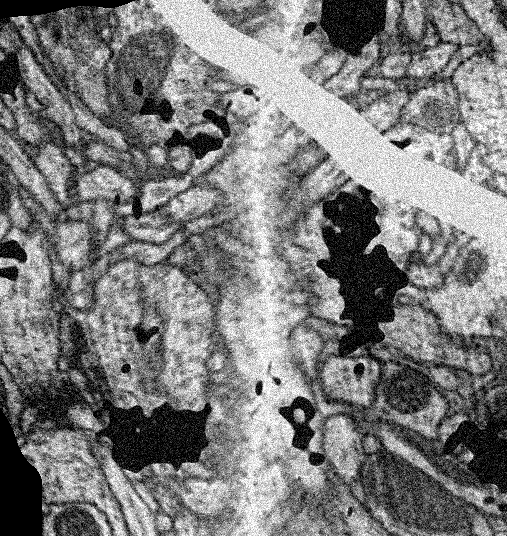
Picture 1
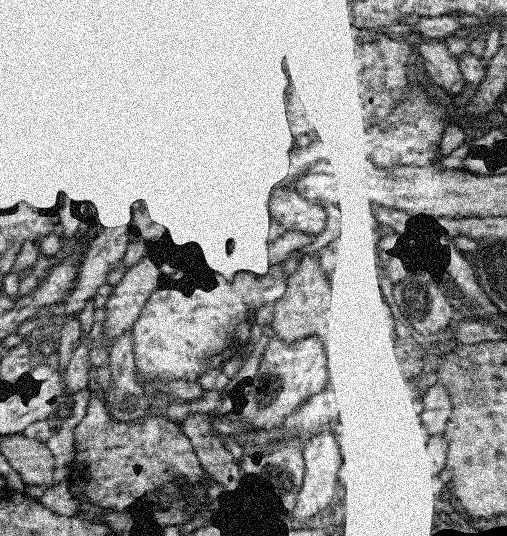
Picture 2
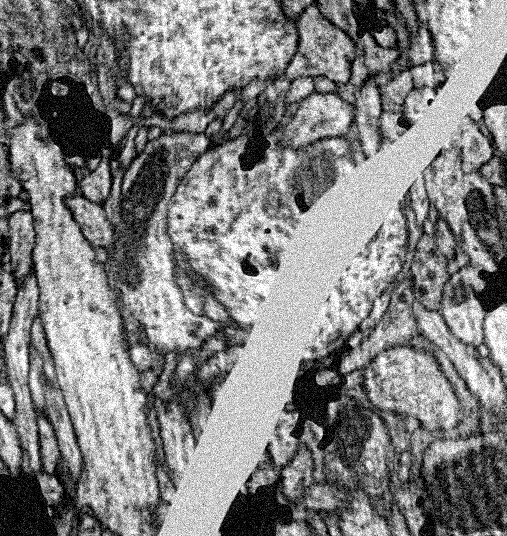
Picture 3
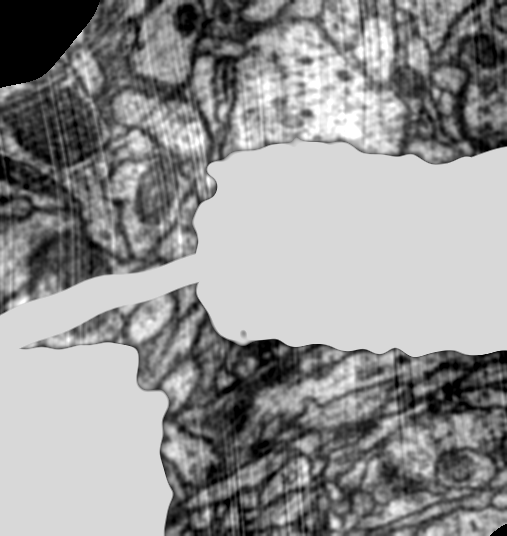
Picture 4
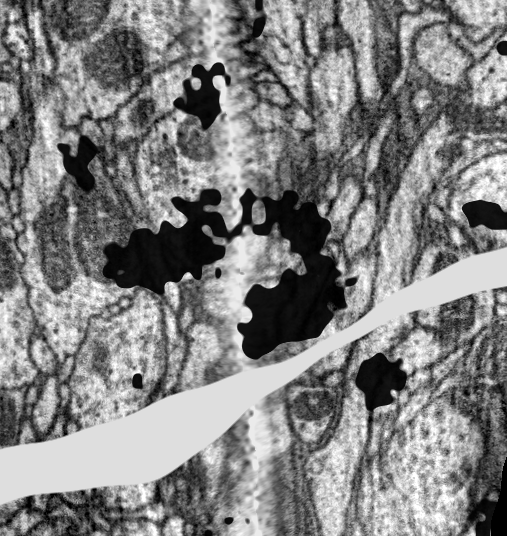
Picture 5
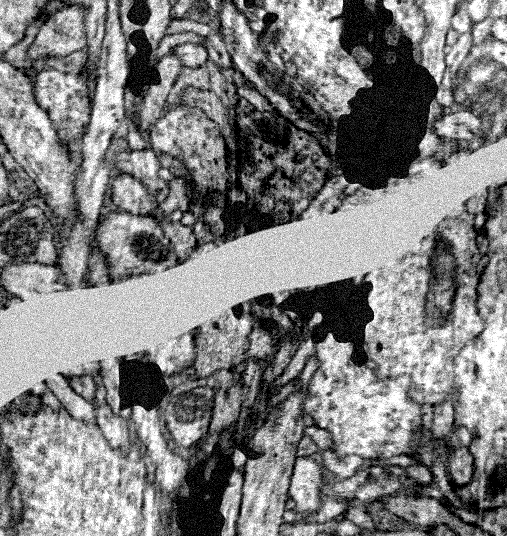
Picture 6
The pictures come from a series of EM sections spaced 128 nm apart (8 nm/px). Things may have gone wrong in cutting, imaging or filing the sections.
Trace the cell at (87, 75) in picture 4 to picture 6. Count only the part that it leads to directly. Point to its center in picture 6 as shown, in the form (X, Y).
(114, 430)

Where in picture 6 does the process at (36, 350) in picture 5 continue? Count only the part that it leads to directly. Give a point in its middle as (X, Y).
(445, 414)

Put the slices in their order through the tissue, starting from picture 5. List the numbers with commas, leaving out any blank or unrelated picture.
5, 6, 2, 1, 4, 3

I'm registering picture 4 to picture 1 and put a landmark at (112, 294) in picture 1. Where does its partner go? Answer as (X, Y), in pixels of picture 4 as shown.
(408, 377)

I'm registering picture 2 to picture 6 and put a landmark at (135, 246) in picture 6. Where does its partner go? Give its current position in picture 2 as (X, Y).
(276, 376)

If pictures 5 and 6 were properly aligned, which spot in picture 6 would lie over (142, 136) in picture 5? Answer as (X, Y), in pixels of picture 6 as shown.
(319, 140)

